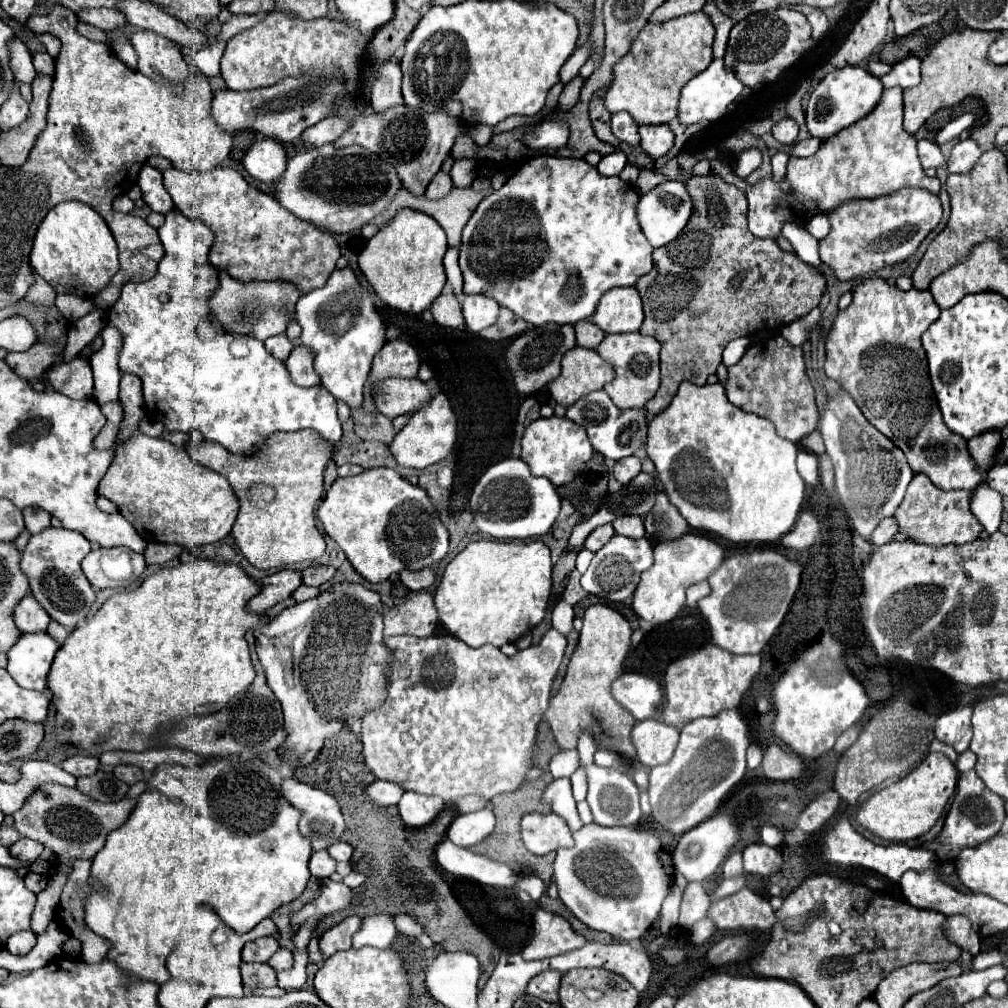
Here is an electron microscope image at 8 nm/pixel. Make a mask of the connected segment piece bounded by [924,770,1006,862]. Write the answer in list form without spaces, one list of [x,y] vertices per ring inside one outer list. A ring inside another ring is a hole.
[[[974,770],[962,772],[958,776],[958,790],[956,790],[952,808],[950,808],[950,812],[946,816],[946,822],[944,822],[944,828],[942,828],[940,836],[936,840],[932,840],[932,842],[926,842],[924,846],[930,848],[932,852],[936,852],[940,862],[946,862],[946,860],[954,862],[962,848],[976,846],[976,844],[992,838],[994,834],[998,834],[1000,828],[1002,828],[1004,818],[1006,818],[1004,800],[998,798],[994,792],[990,792]]]

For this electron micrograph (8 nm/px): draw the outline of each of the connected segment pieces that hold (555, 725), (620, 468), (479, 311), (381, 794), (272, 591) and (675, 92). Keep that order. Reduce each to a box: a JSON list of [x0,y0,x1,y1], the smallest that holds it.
[[544,604,636,760],[614,456,640,484],[462,294,500,334],[364,782,402,806],[246,570,302,614],[604,10,714,124]]

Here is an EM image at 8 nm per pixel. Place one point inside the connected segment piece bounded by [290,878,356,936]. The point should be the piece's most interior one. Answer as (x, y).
(331, 897)

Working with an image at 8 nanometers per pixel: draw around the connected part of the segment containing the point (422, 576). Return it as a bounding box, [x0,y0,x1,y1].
[400,568,436,590]

